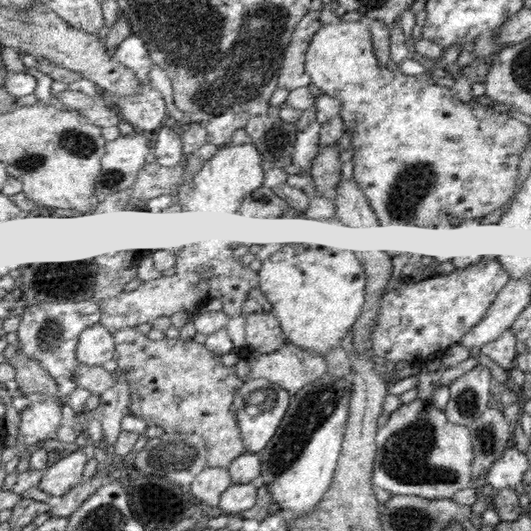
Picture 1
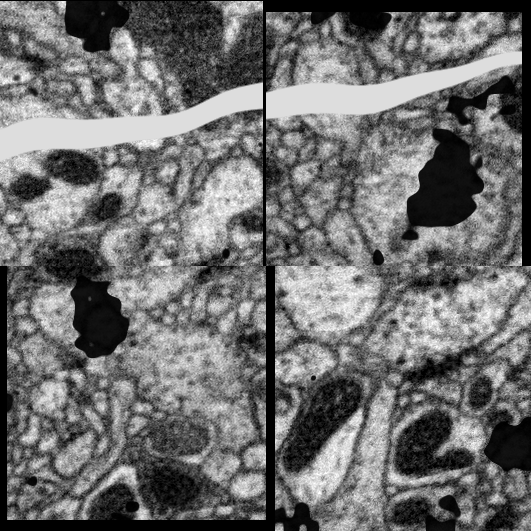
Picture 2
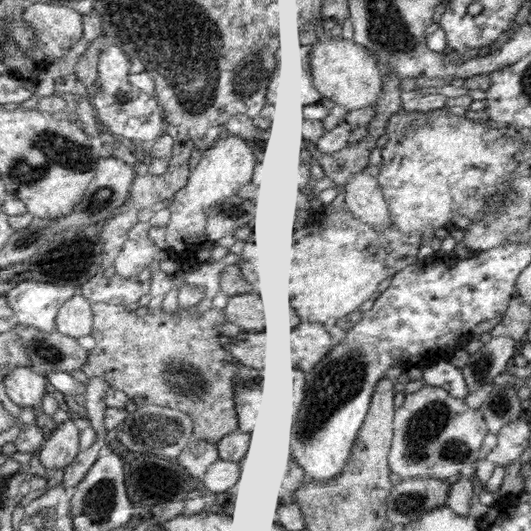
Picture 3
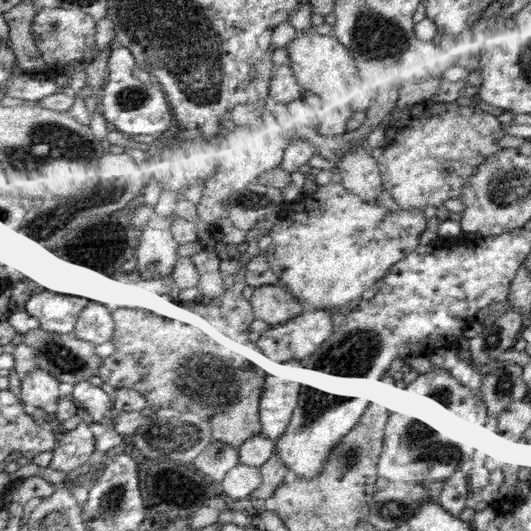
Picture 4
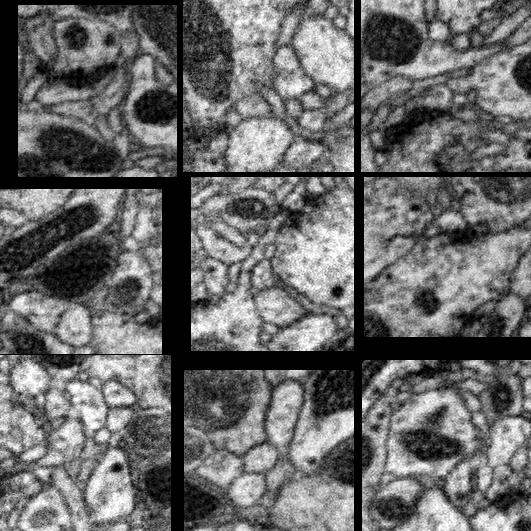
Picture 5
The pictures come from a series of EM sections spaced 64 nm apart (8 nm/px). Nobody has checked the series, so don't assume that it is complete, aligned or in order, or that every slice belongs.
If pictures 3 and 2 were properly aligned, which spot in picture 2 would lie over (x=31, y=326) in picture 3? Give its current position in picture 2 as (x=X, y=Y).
(x=58, y=330)

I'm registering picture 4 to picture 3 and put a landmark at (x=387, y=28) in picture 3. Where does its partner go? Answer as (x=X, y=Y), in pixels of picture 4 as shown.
(x=371, y=25)

